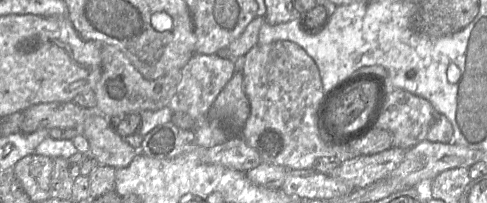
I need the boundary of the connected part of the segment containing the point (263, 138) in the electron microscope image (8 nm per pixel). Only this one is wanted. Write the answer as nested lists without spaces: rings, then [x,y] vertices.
[[[285,40],[255,45],[244,56],[242,75],[250,115],[241,137],[257,151],[262,163],[284,166],[288,170],[302,170],[312,168],[321,157],[336,158],[340,162],[356,157],[351,155],[350,146],[332,146],[321,140],[315,123],[315,111],[326,92],[315,62],[296,43]]]

